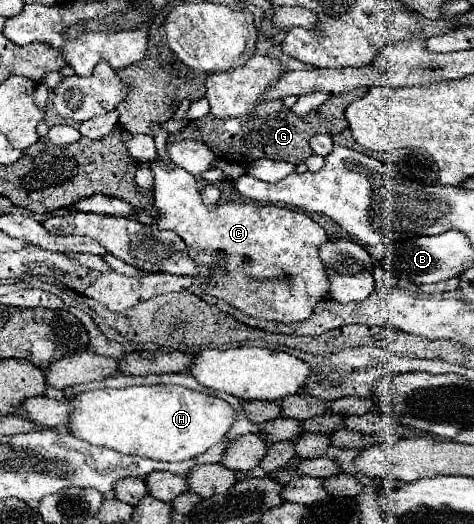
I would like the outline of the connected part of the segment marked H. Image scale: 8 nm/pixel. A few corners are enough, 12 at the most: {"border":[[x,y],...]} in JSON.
{"border":[[182,386],[86,390],[68,430],[152,460],[226,438],[228,402]]}

